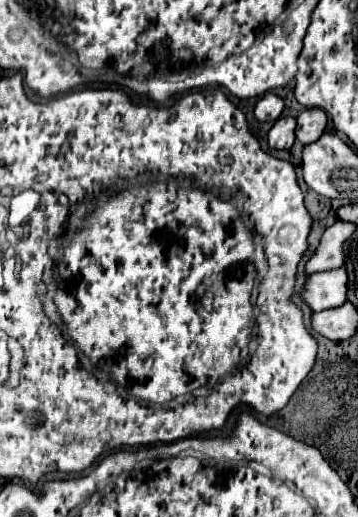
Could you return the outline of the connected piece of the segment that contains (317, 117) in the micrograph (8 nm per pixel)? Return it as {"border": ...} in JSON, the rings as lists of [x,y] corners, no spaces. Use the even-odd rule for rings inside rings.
{"border":[[[310,108],[310,110],[302,110],[298,114],[298,128],[296,128],[296,138],[302,144],[310,144],[314,140],[318,140],[318,136],[324,132],[326,128],[326,112],[318,110],[318,108]]]}

